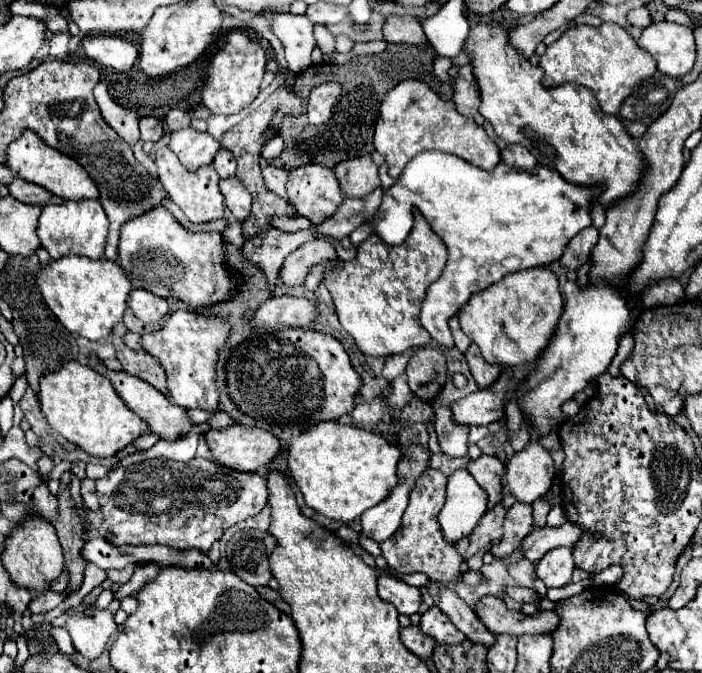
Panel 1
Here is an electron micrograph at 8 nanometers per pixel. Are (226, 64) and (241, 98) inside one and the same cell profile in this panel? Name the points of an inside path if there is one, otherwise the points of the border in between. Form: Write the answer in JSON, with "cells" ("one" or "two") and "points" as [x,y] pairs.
{"cells":"one","points":[[227,82]]}

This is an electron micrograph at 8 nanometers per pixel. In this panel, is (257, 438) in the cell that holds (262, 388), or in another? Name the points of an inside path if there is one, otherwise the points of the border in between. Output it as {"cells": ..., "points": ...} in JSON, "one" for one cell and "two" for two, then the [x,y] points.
{"cells":"two","points":[[254,424],[266,426],[268,427],[268,429],[273,429],[275,432]]}

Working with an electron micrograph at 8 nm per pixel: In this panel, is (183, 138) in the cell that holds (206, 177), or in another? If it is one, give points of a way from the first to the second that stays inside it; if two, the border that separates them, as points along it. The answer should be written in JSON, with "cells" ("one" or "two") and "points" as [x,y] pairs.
{"cells":"two","points":[[169,146],[169,148],[176,154],[176,157],[178,157],[178,159],[180,160],[180,163],[190,171],[197,171],[202,167],[213,164]]}

